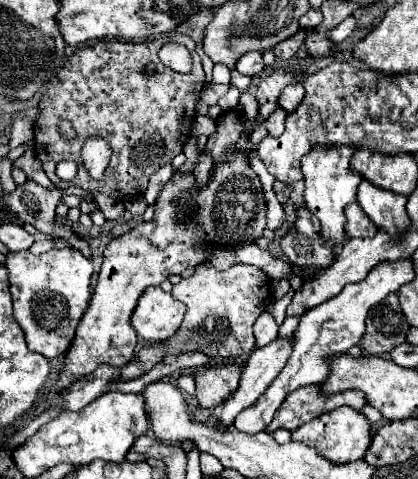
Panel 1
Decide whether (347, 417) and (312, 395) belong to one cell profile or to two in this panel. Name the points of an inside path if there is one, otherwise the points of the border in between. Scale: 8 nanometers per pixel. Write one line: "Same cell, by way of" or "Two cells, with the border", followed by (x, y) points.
Two cells, with the border (291, 431), (336, 408), (349, 406), (360, 411)

